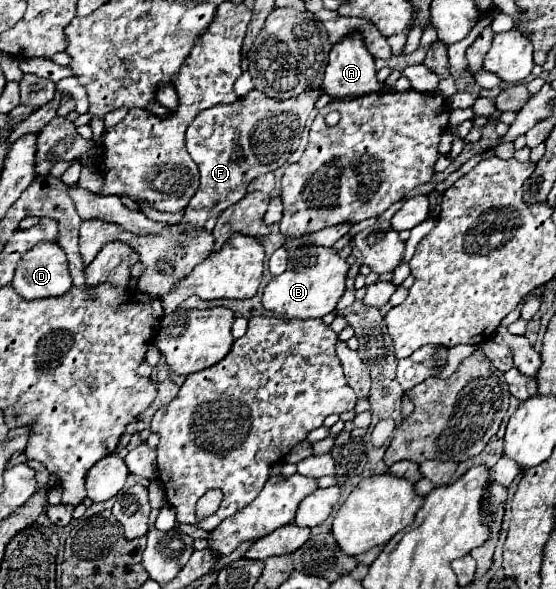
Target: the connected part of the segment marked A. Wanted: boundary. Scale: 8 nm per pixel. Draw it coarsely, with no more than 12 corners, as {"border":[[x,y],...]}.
{"border":[[360,32],[332,44],[322,88],[332,98],[380,90]]}

